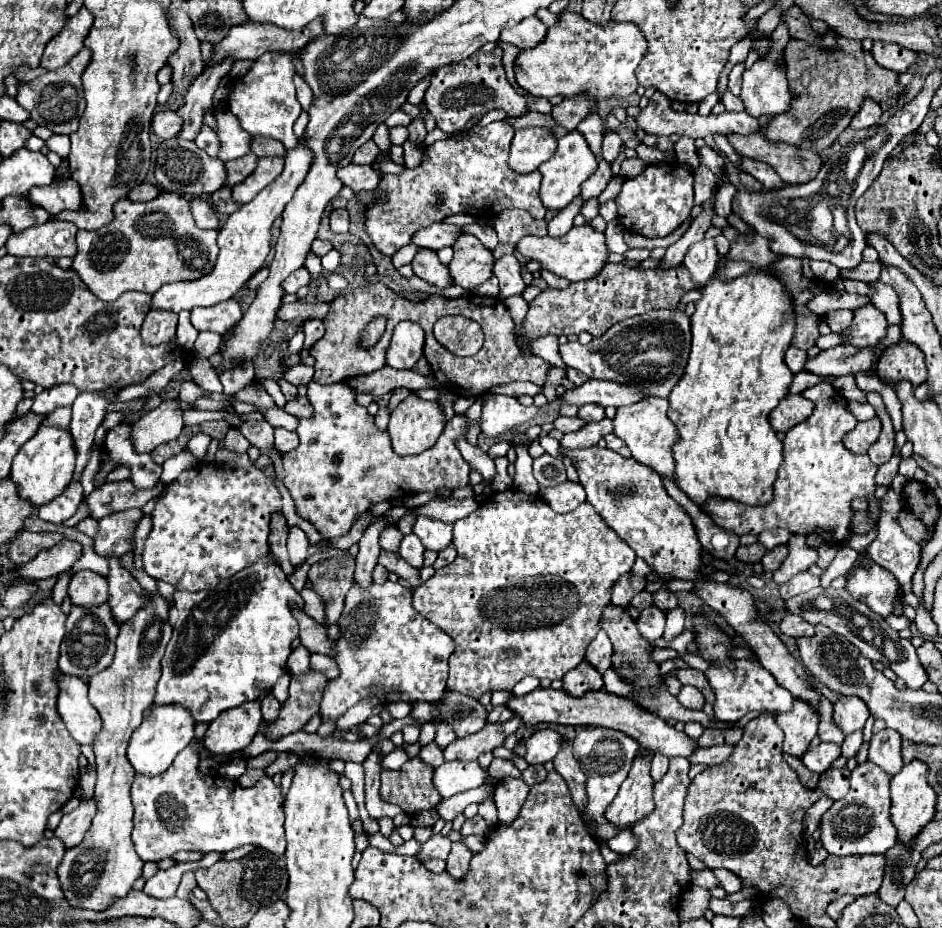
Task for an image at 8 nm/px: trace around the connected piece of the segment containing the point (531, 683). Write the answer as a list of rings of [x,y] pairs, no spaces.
[[[525,676],[525,678],[513,688],[512,693],[515,694],[515,696],[525,696],[525,694],[533,692],[537,686],[539,686],[539,678],[535,678],[535,676]]]

